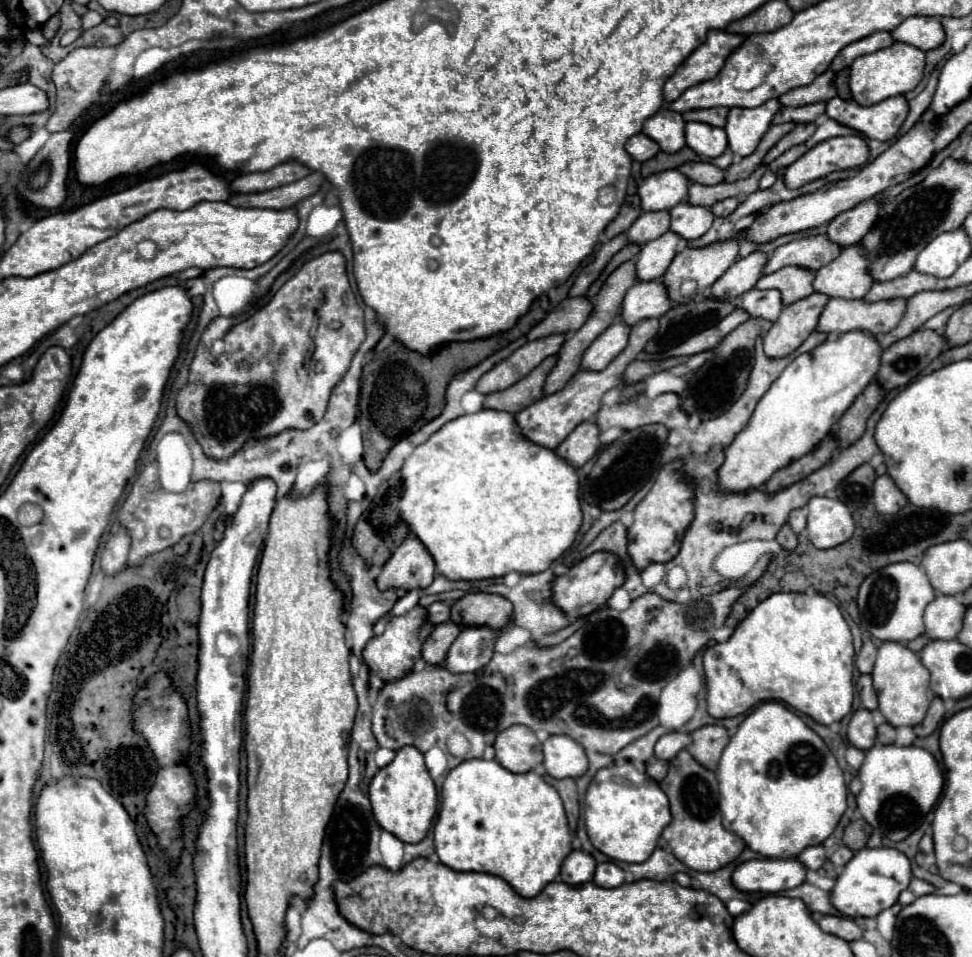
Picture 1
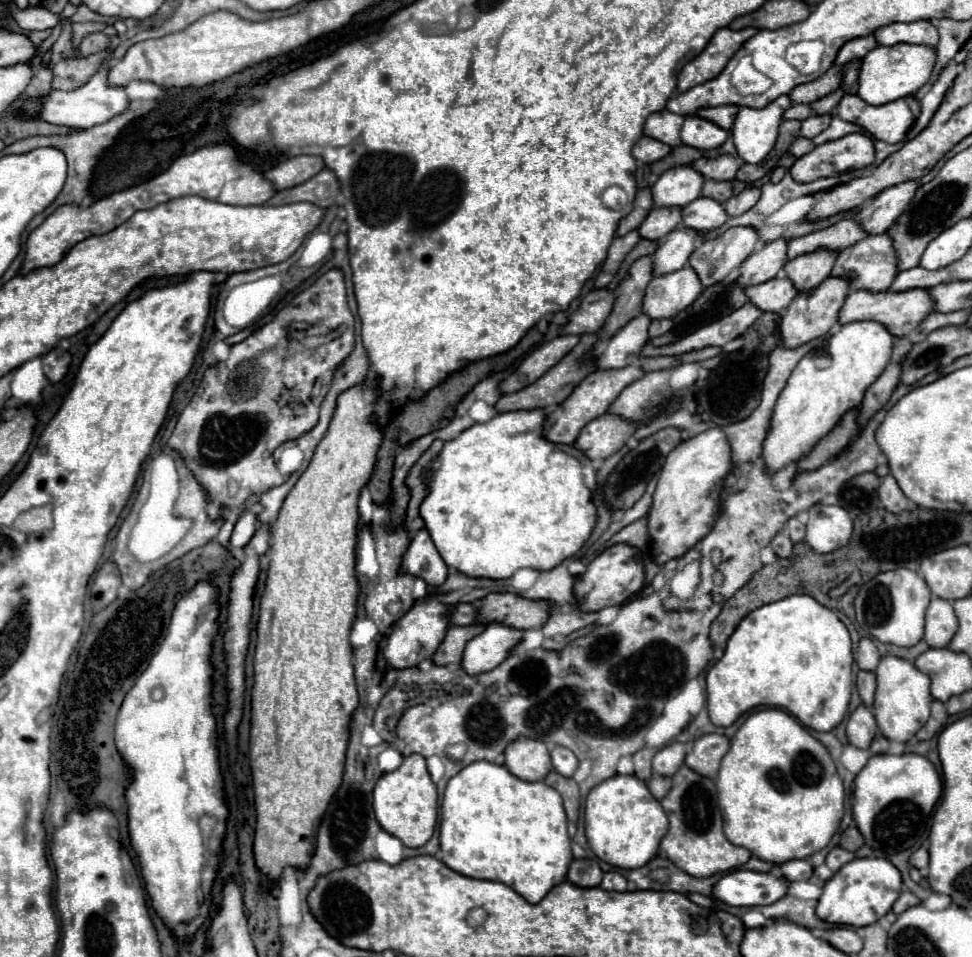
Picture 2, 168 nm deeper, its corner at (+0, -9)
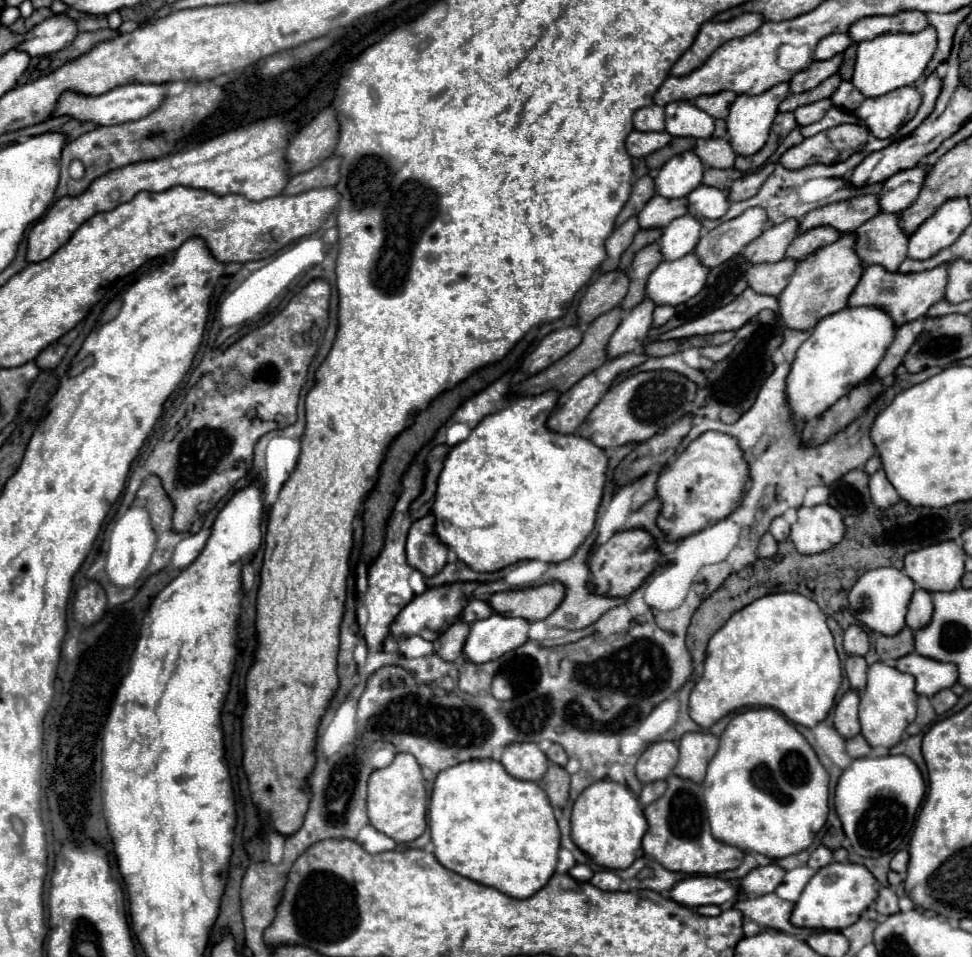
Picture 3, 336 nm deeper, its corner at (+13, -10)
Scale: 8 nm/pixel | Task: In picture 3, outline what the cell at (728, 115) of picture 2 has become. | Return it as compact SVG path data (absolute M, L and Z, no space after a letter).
M719 92L717 96L699 96L693 104L707 112L711 118L725 118L729 114L729 106L733 104L733 100L737 98L737 94L733 92Z

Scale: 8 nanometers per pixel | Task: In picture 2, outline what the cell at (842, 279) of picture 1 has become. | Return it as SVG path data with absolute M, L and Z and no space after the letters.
M888 233L882 235L868 235L866 239L858 241L852 247L846 247L836 259L832 275L848 275L852 279L852 291L856 289L870 289L870 291L886 291L890 283L898 275L898 259L892 247L892 239Z

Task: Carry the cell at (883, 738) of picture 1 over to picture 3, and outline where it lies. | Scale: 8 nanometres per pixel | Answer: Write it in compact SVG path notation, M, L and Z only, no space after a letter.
M861 734L855 736L853 740L847 740L845 742L845 748L847 748L847 754L851 758L863 758L863 756L869 756L871 754L871 746L867 744L867 740Z

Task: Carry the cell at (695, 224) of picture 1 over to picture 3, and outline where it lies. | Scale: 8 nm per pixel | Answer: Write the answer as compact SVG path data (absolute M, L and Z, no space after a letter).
M697 186L687 196L687 212L699 220L703 220L703 218L717 220L727 212L729 206L731 206L731 202L727 200L727 192L709 188L709 186Z

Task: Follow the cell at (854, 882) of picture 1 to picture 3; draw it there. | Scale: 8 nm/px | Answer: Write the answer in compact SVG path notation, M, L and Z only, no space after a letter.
M831 862L829 866L817 870L809 880L801 898L793 910L793 924L805 928L823 928L823 930L843 930L849 924L855 924L859 916L877 900L877 880L863 864L853 862Z

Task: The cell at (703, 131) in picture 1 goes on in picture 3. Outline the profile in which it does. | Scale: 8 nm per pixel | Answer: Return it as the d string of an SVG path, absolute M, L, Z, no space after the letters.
M693 102L667 104L665 114L665 130L677 138L711 138L715 130L713 118L695 108Z

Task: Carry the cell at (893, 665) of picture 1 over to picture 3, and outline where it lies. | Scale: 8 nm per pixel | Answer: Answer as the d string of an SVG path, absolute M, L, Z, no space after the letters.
M887 662L871 664L867 670L867 688L861 694L859 704L859 722L865 740L869 740L871 746L891 748L899 744L905 728L915 720L915 716L917 716L917 692L913 676L899 672L895 666Z

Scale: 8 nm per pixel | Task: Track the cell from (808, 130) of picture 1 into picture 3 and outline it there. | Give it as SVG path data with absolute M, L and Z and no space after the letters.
M825 98L825 100L819 100L815 104L807 104L807 106L801 106L797 108L793 114L795 114L795 120L799 126L809 126L813 122L819 122L825 112L831 108L831 100Z

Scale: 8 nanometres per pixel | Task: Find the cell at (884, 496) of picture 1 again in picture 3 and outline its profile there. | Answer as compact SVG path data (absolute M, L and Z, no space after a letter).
M877 470L871 478L869 478L869 492L871 492L871 500L877 508L885 510L889 506L893 506L899 500L899 494L895 492L895 488L889 484L889 480L885 478L883 470Z

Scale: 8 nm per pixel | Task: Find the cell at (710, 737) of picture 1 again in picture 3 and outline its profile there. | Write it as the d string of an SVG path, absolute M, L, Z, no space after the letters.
M687 732L679 742L679 762L675 776L685 776L693 782L703 782L709 760L719 748L719 738L709 732Z

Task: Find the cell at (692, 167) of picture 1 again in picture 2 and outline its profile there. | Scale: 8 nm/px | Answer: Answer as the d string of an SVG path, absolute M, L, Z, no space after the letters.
M720 155L720 157L714 157L714 159L700 157L694 163L694 169L698 169L704 177L716 179L716 181L734 179L738 167L740 167L740 163L738 163L738 159L734 155Z

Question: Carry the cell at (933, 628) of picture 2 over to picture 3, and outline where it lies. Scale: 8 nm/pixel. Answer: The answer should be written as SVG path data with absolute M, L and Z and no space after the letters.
M915 590L913 592L913 598L911 598L911 604L909 604L909 612L907 612L907 626L915 632L915 630L921 630L925 626L929 626L933 618L933 598L929 592L925 590Z

